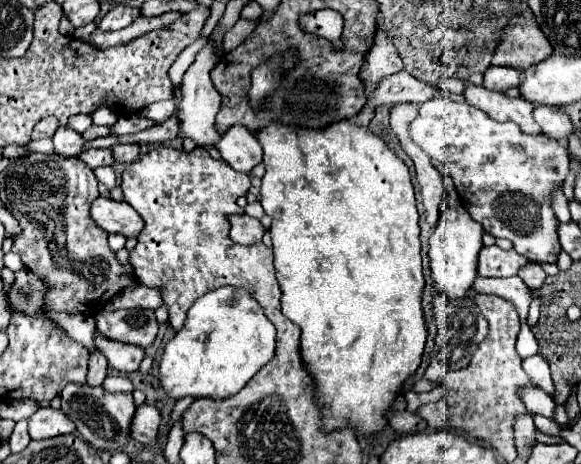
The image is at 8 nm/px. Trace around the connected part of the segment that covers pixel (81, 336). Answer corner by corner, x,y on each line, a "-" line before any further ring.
45,312
45,314
55,324
59,324
65,332
69,332
73,340
83,344
91,354
99,352
97,344
91,344
95,342
95,320
91,316
63,316
63,314
51,314
51,312

